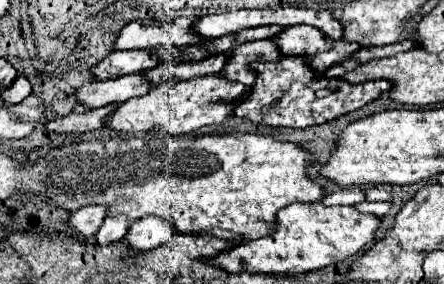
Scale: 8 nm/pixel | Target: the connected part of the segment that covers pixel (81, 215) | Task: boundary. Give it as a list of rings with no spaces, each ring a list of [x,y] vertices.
[[[88,205],[88,207],[82,207],[82,209],[78,209],[78,211],[72,213],[70,225],[84,239],[86,237],[92,237],[98,231],[98,227],[102,225],[102,219],[106,217],[106,211],[108,211],[108,207],[104,207],[104,205]]]

